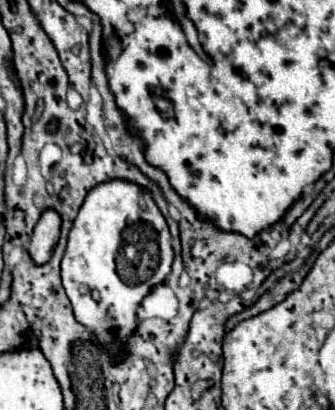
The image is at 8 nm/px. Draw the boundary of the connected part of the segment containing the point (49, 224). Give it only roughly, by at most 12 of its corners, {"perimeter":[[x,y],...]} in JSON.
{"perimeter":[[45,209],[35,225],[29,253],[47,263],[59,239],[59,213]]}

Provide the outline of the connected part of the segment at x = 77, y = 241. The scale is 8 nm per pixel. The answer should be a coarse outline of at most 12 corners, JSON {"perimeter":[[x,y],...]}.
{"perimeter":[[151,191],[87,193],[61,261],[75,319],[121,355],[171,271]]}

